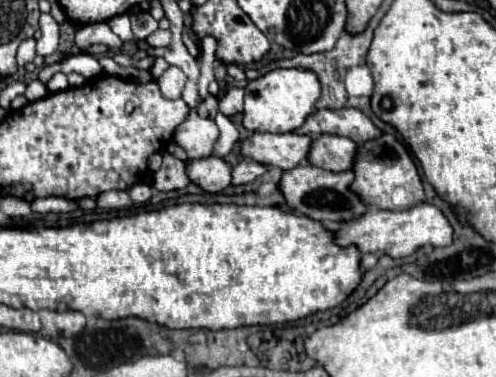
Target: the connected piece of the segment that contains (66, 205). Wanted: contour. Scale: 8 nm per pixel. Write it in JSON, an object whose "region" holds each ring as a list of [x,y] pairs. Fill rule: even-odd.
{"region":[[[44,198],[44,200],[34,200],[32,210],[38,214],[50,214],[50,212],[72,212],[76,210],[78,204],[74,200],[64,200],[64,198]]]}

